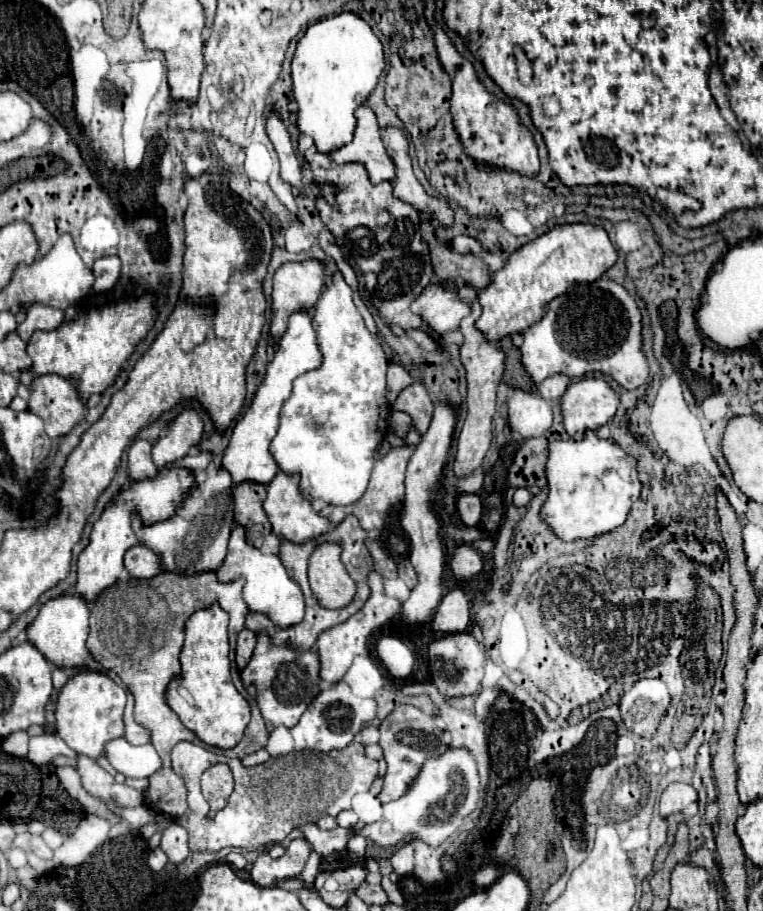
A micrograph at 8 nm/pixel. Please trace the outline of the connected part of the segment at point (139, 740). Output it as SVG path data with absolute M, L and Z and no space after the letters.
M127 693L127 707L125 707L125 715L123 715L123 721L125 721L125 739L133 745L145 745L151 741L151 735L149 731L145 731L141 725L135 723L133 719L133 695Z

